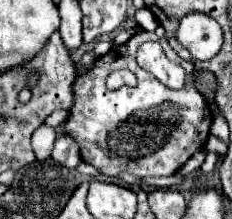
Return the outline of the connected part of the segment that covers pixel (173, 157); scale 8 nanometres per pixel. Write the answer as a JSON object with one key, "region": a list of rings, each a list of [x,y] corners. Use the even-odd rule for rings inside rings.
{"region":[[[146,31],[136,33],[134,37],[130,37],[130,41],[126,41],[126,45],[114,45],[110,53],[98,57],[94,67],[76,79],[74,105],[70,109],[70,117],[66,119],[68,123],[64,125],[64,133],[78,141],[82,161],[94,165],[104,175],[114,177],[122,171],[140,177],[174,175],[178,167],[192,157],[192,153],[204,149],[214,117],[210,105],[192,83],[192,71],[192,62],[180,58],[170,47],[167,38],[158,38],[154,33]],[[146,41],[159,42],[168,59],[184,67],[186,87],[182,87],[180,91],[168,89],[154,75],[138,67],[136,49]],[[116,69],[132,71],[138,77],[138,87],[116,91],[106,89],[106,77]]]}

